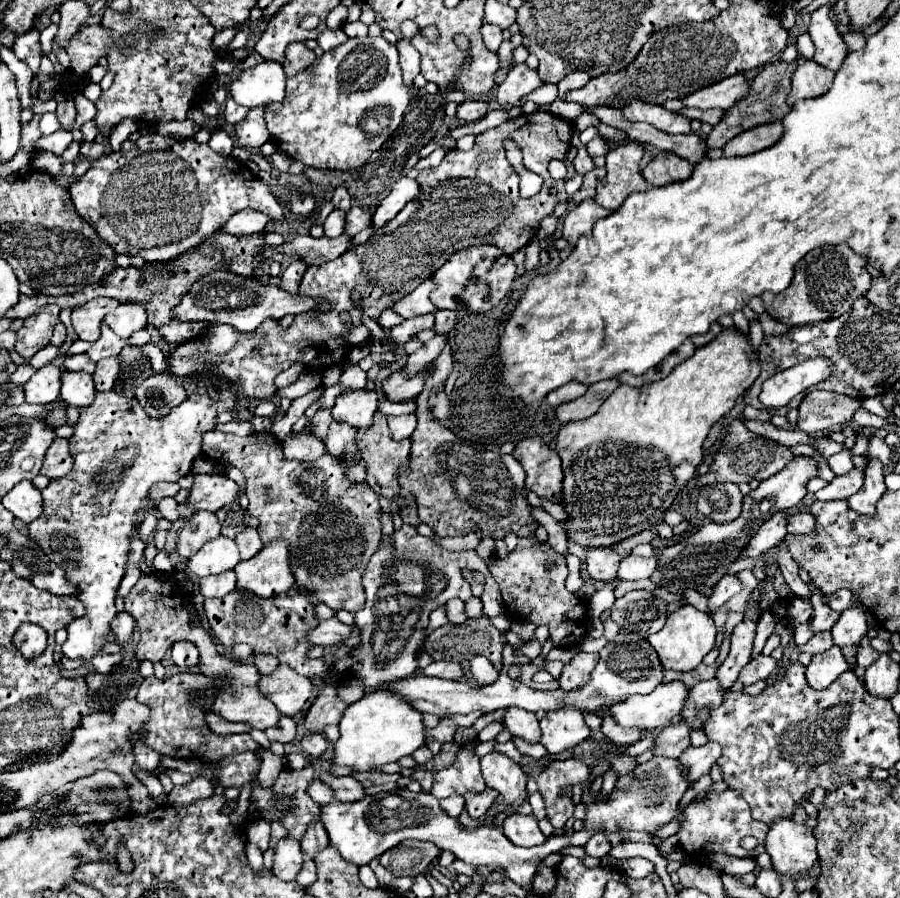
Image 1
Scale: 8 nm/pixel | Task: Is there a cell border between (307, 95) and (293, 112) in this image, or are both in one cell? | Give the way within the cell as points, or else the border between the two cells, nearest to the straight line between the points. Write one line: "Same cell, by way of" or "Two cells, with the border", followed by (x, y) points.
Same cell, by way of (302, 104)

